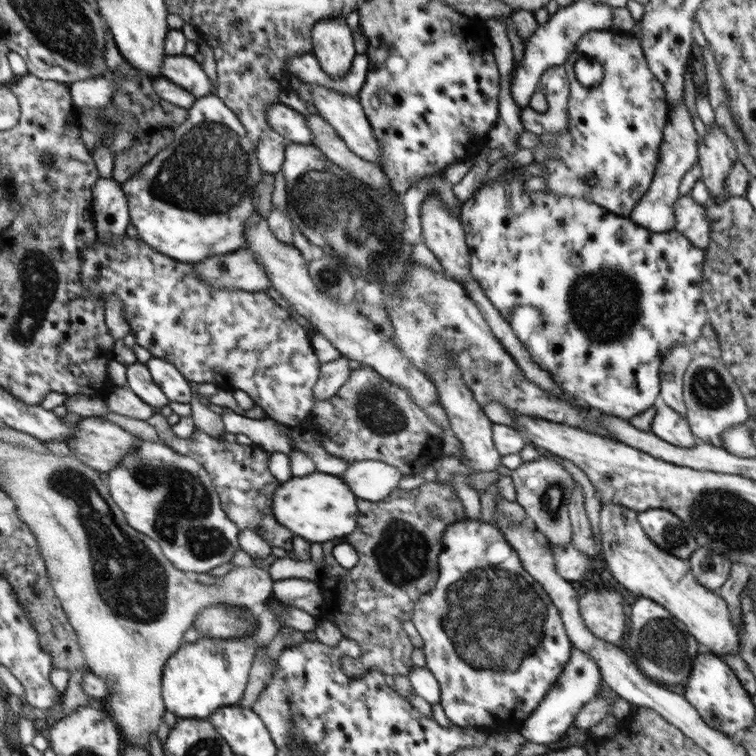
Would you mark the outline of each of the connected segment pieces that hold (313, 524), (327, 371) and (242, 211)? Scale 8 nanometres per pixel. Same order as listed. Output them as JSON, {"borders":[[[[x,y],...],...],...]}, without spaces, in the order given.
{"borders":[[[[313,472],[306,476],[293,476],[276,488],[272,512],[276,520],[295,536],[312,543],[328,543],[351,534],[357,527],[357,496],[339,476]]],[[[341,355],[338,360],[326,362],[321,365],[321,373],[317,379],[317,385],[314,386],[314,402],[324,401],[332,398],[339,393],[339,389],[349,379],[350,367],[348,367],[349,359]]],[[[210,92],[197,98],[188,109],[188,116],[174,131],[170,146],[167,145],[122,183],[122,189],[130,202],[131,232],[157,252],[188,264],[202,262],[209,256],[232,254],[245,245],[247,220],[256,213],[254,188],[260,182],[262,173],[253,144],[247,137],[247,129],[226,102]]]]}

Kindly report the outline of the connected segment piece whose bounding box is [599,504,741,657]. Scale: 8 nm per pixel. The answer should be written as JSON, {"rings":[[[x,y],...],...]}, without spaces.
{"rings":[[[603,504],[600,534],[607,568],[626,590],[660,604],[685,624],[687,632],[699,642],[700,653],[740,654],[739,633],[731,621],[727,602],[718,592],[704,588],[692,574],[688,559],[678,558],[658,548],[645,534],[636,511],[619,504]]]}

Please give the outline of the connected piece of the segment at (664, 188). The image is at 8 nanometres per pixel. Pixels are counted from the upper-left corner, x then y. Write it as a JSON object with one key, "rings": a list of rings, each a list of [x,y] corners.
{"rings":[[[683,98],[673,111],[670,110],[668,122],[663,130],[663,139],[659,150],[660,158],[656,163],[651,185],[628,216],[632,222],[652,232],[659,233],[674,229],[675,216],[673,206],[676,199],[681,196],[679,186],[682,177],[698,161],[698,141],[700,138],[694,129],[690,115]]]}

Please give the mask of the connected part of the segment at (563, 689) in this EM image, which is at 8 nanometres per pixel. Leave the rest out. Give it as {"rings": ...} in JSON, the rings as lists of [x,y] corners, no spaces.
{"rings":[[[574,646],[571,647],[571,657],[564,665],[556,682],[550,687],[540,704],[524,719],[524,726],[517,731],[524,740],[530,743],[549,745],[562,740],[568,728],[573,725],[581,708],[596,698],[603,684],[602,673],[598,663],[589,657],[587,652]]]}

